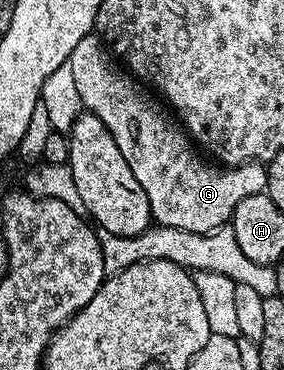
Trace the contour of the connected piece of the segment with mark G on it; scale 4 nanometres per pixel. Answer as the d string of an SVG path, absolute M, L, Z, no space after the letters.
M90 33L83 37L83 41L71 49L68 62L82 108L99 117L115 137L123 161L131 165L135 181L139 181L143 193L147 193L149 214L156 226L187 229L191 233L217 231L232 220L235 205L239 205L243 197L260 195L268 188L266 164L218 165L206 158L184 126L114 58L100 35Z

